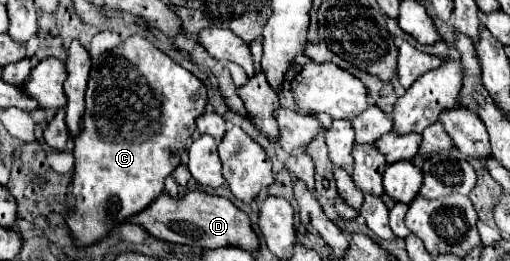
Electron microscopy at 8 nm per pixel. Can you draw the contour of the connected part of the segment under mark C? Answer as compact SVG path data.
M140 35L128 37L94 61L86 87L82 131L74 139L76 167L72 193L76 205L68 215L68 227L78 245L96 243L108 235L116 223L124 223L126 217L144 211L164 191L164 179L178 167L184 145L196 129L196 119L204 113L204 105L206 85Z

